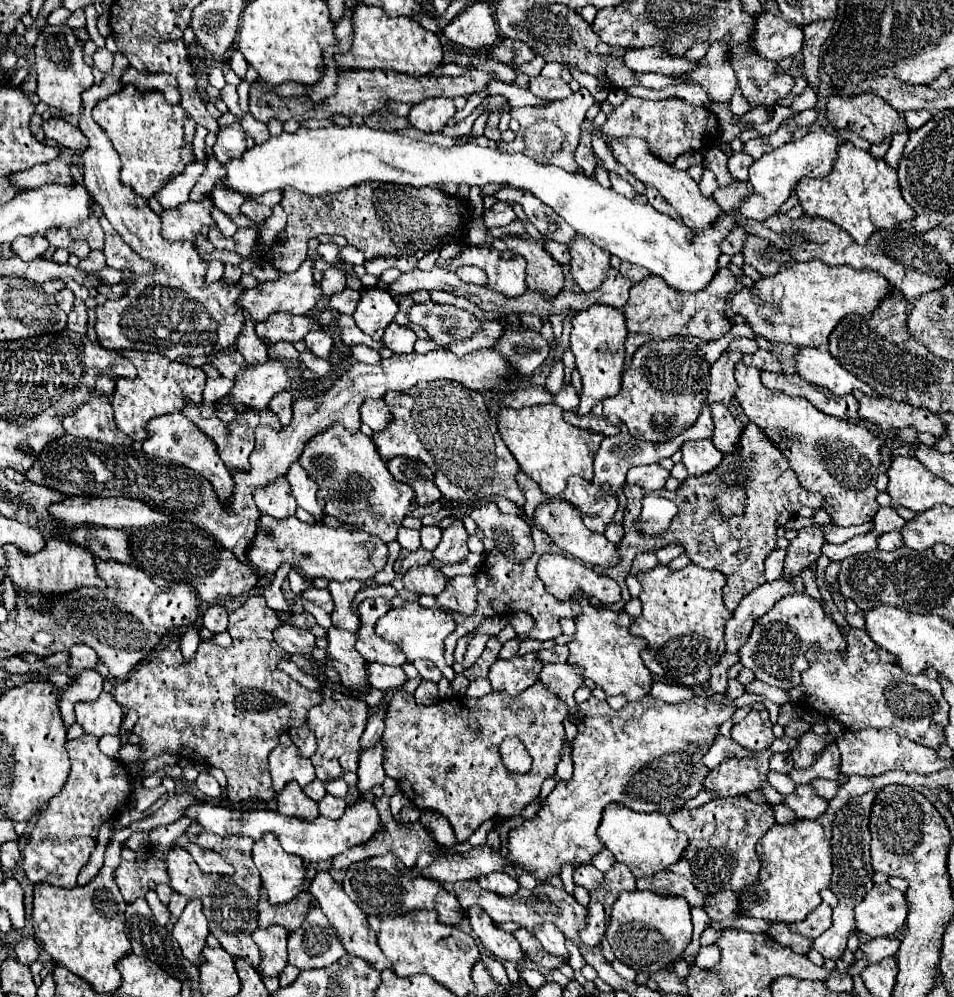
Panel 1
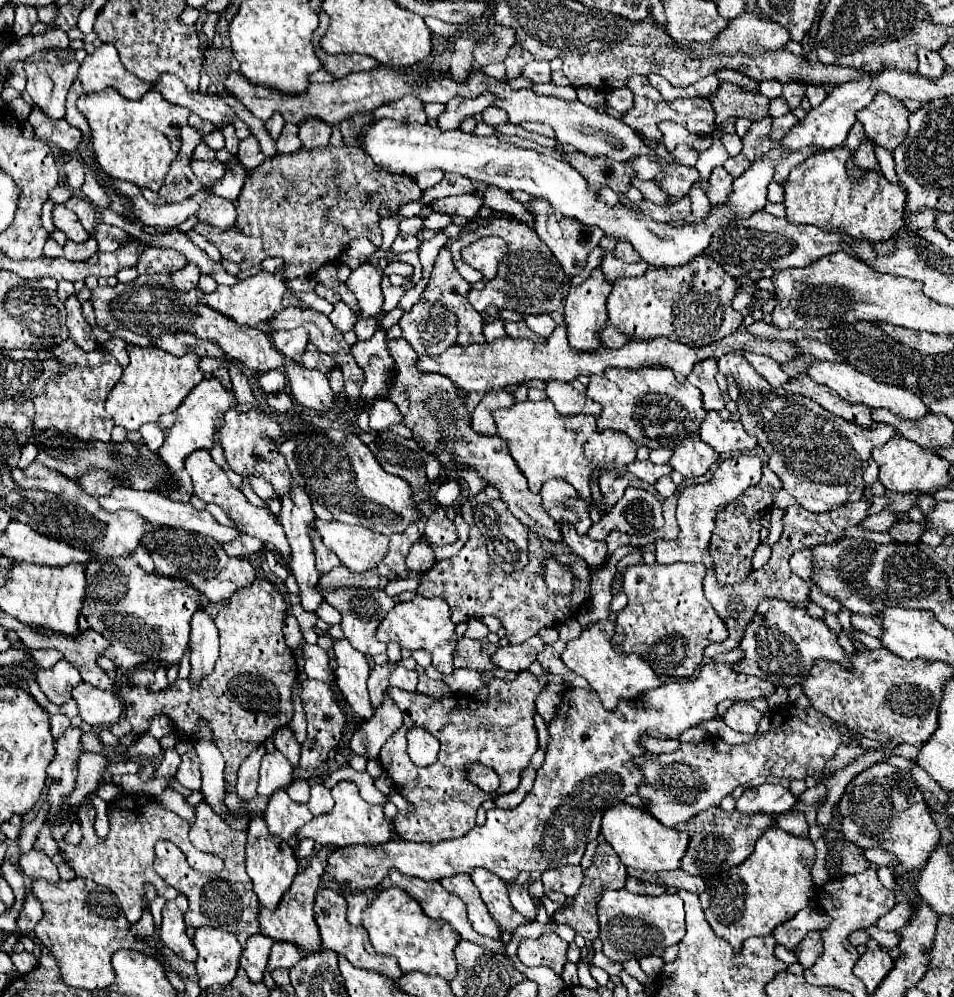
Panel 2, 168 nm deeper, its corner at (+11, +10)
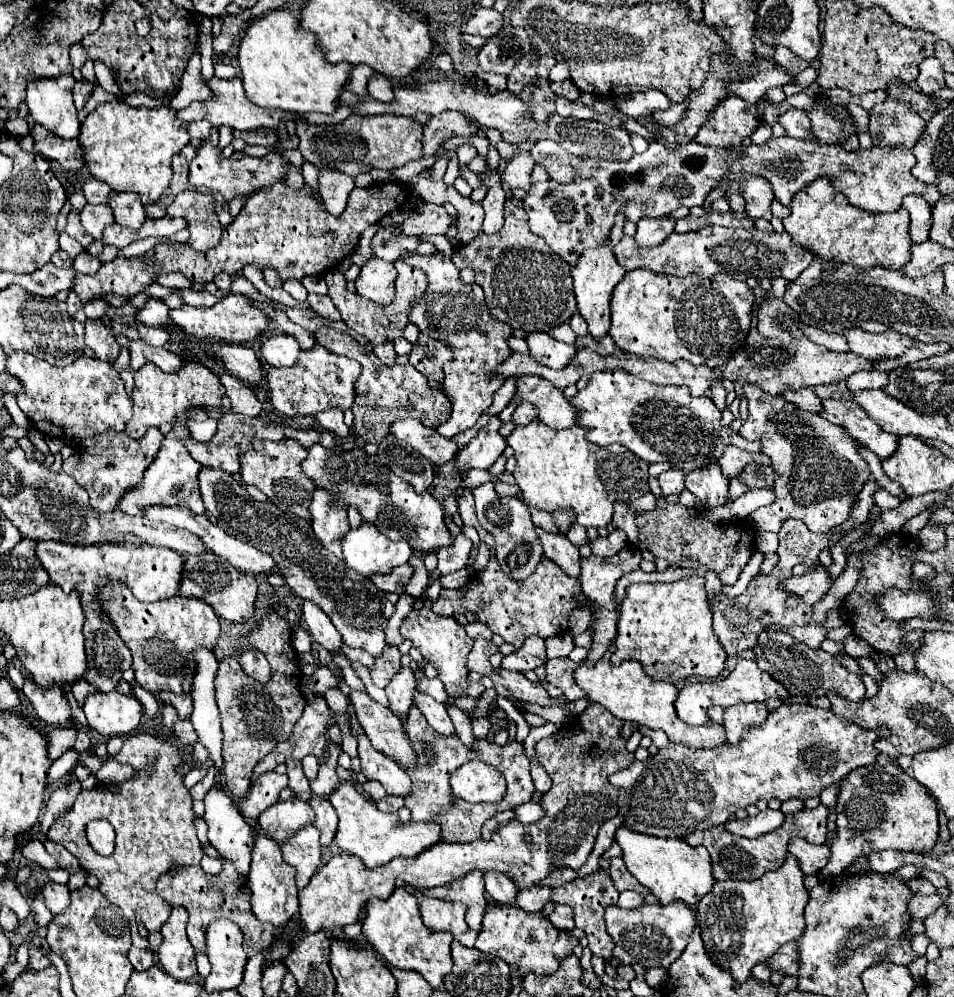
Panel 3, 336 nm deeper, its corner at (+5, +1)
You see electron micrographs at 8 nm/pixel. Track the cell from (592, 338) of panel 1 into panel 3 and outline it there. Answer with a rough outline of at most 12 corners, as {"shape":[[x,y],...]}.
{"shape":[[610,242],[572,268],[580,314],[594,338],[610,328],[610,298],[626,270]]}

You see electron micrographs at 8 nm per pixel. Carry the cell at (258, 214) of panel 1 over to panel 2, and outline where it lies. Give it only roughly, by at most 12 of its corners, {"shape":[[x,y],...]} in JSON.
{"shape":[[198,191],[196,213],[218,229],[232,229],[236,203]]}

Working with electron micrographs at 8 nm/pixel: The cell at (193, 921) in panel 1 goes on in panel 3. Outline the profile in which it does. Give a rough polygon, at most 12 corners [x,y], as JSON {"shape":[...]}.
{"shape":[[174,908],[160,928],[158,960],[166,974],[188,980],[196,952],[186,938],[188,914]]}

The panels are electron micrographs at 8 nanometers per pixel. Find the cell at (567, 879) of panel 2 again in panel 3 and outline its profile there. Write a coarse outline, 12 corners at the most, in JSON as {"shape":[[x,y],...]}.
{"shape":[[552,888],[520,890],[512,906],[538,912],[548,902]]}

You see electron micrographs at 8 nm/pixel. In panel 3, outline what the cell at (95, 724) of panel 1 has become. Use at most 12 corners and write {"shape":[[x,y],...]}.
{"shape":[[94,692],[84,702],[98,734],[128,736],[142,704],[130,694]]}

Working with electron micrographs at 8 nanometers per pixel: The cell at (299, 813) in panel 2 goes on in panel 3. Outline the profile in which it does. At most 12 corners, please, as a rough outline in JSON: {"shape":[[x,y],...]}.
{"shape":[[306,826],[282,856],[296,868],[296,888],[306,888],[320,866],[318,830]]}

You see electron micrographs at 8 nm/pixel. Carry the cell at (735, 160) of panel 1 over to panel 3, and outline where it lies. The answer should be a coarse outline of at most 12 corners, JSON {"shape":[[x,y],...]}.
{"shape":[[736,174],[750,218],[770,220],[774,190],[764,178]]}

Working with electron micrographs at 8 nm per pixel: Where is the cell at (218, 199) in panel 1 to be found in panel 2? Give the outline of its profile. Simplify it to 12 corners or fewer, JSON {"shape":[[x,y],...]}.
{"shape":[[194,159],[192,171],[206,189],[224,175],[220,161]]}

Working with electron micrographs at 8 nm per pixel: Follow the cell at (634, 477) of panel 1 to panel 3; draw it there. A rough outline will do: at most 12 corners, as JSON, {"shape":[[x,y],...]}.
{"shape":[[668,470],[660,476],[662,494],[680,494],[682,470]]}

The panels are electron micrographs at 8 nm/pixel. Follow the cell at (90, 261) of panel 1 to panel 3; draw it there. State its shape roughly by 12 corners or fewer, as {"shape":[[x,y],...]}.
{"shape":[[82,252],[74,258],[74,270],[96,274],[100,262],[96,256]]}

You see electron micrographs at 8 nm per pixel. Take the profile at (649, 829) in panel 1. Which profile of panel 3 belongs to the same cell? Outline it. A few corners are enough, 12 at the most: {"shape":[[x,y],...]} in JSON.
{"shape":[[616,830],[630,874],[664,906],[716,882],[704,846]]}

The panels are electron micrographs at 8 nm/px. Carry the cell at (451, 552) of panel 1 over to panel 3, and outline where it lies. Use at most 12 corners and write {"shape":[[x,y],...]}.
{"shape":[[454,536],[454,546],[438,550],[438,572],[466,568],[472,542]]}

